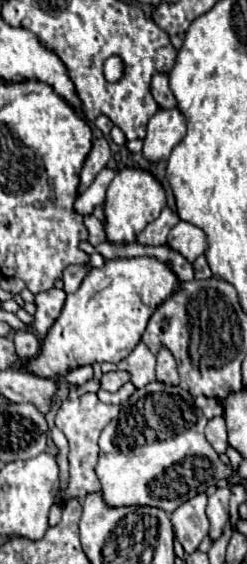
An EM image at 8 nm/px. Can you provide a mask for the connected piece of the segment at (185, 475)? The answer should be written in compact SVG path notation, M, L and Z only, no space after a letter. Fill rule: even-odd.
M153 381L145 385L143 389L137 389L125 403L125 409L121 409L119 417L111 421L99 437L101 453L99 453L99 463L95 471L103 485L101 493L105 503L113 507L151 505L167 513L173 513L179 505L183 505L187 499L199 493L199 485L201 485L201 491L207 491L219 479L231 477L231 467L221 463L219 455L205 439L205 425L215 415L223 415L223 407L217 399L205 397L205 395L195 397L189 391L181 389L179 385L171 387L171 385Z

